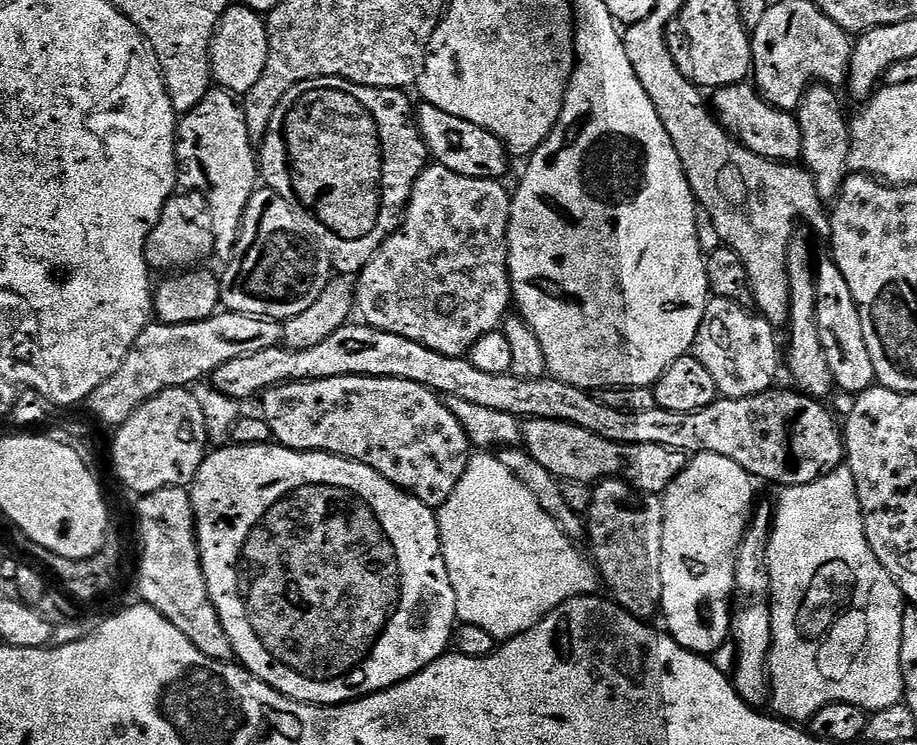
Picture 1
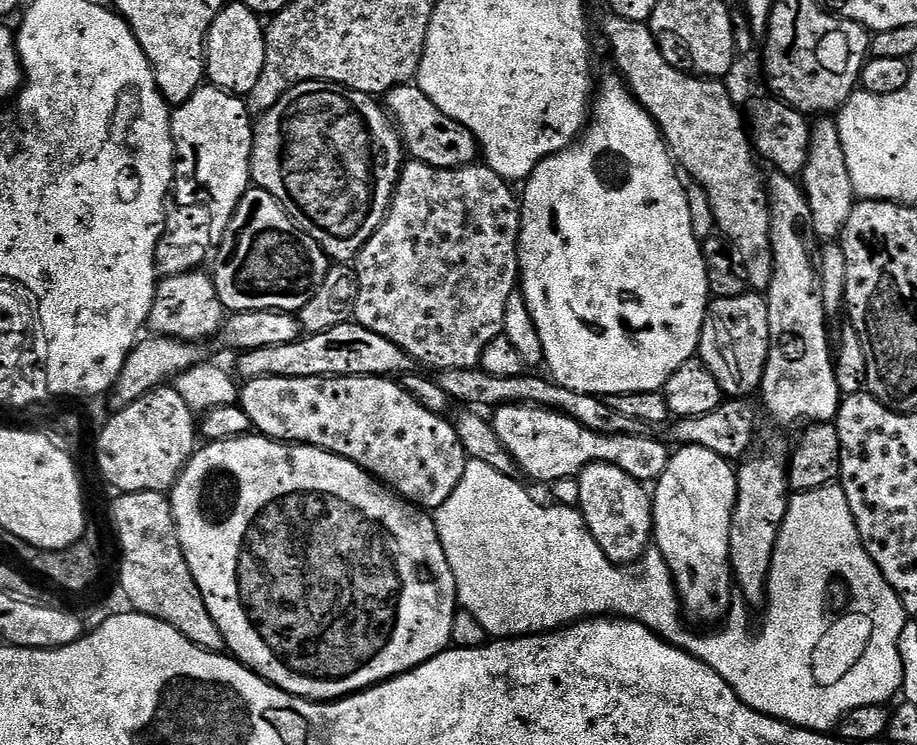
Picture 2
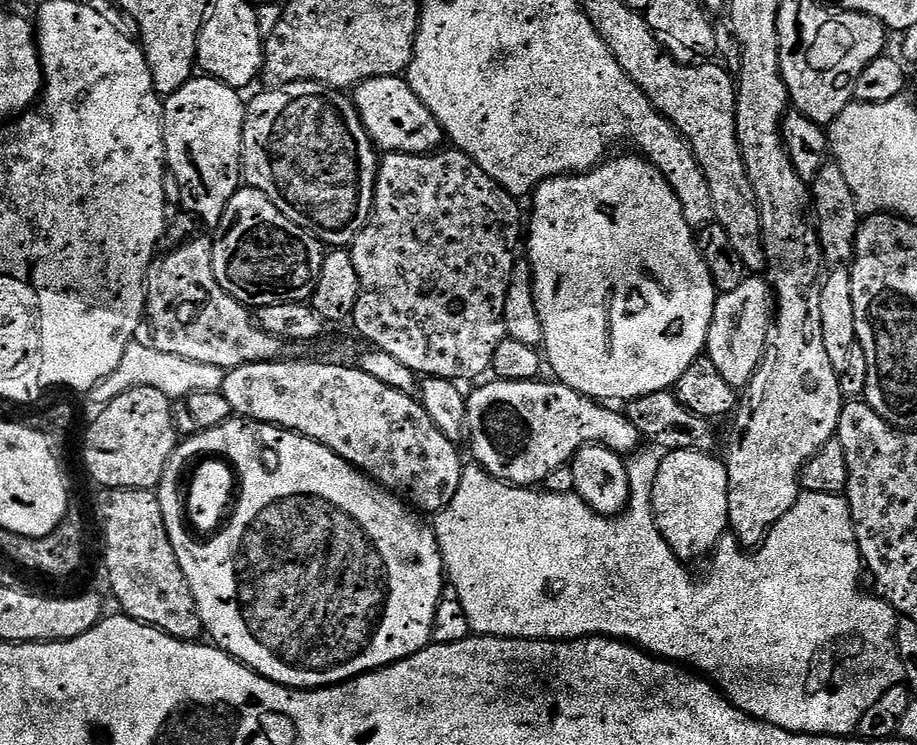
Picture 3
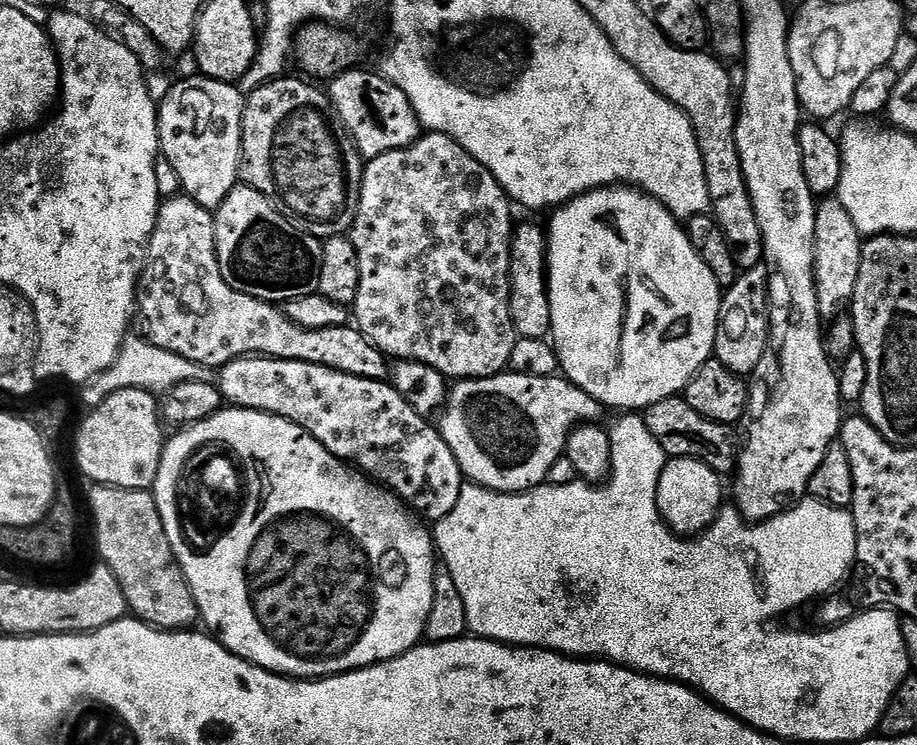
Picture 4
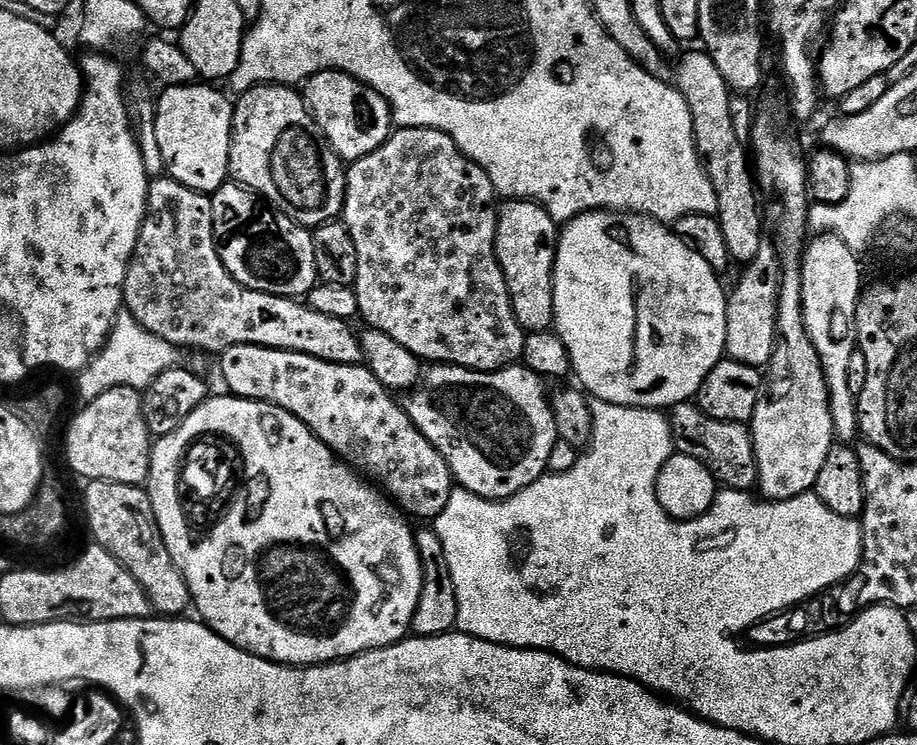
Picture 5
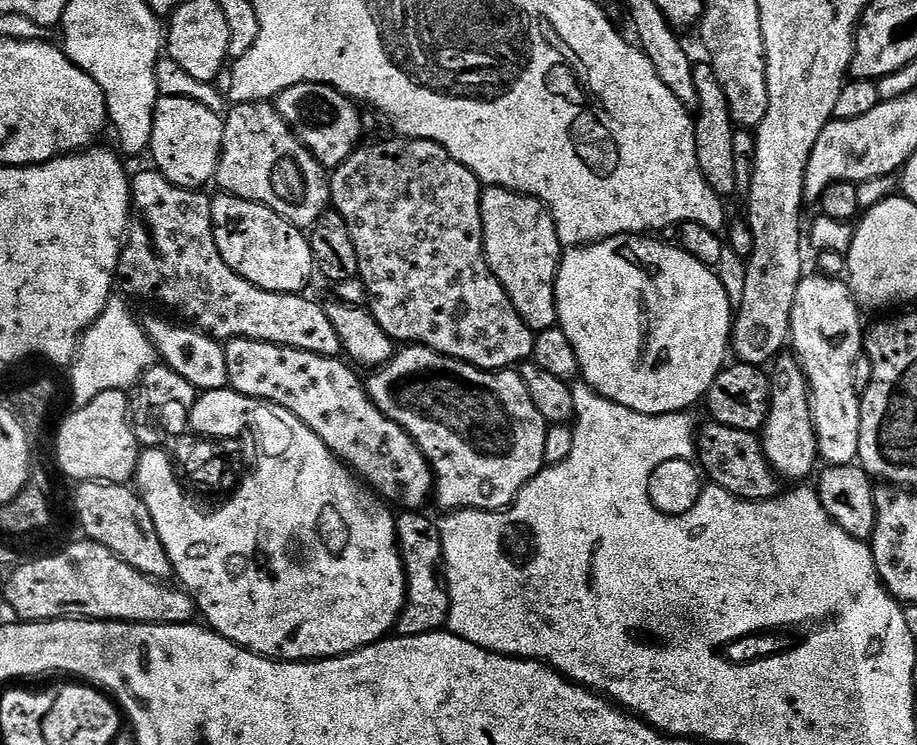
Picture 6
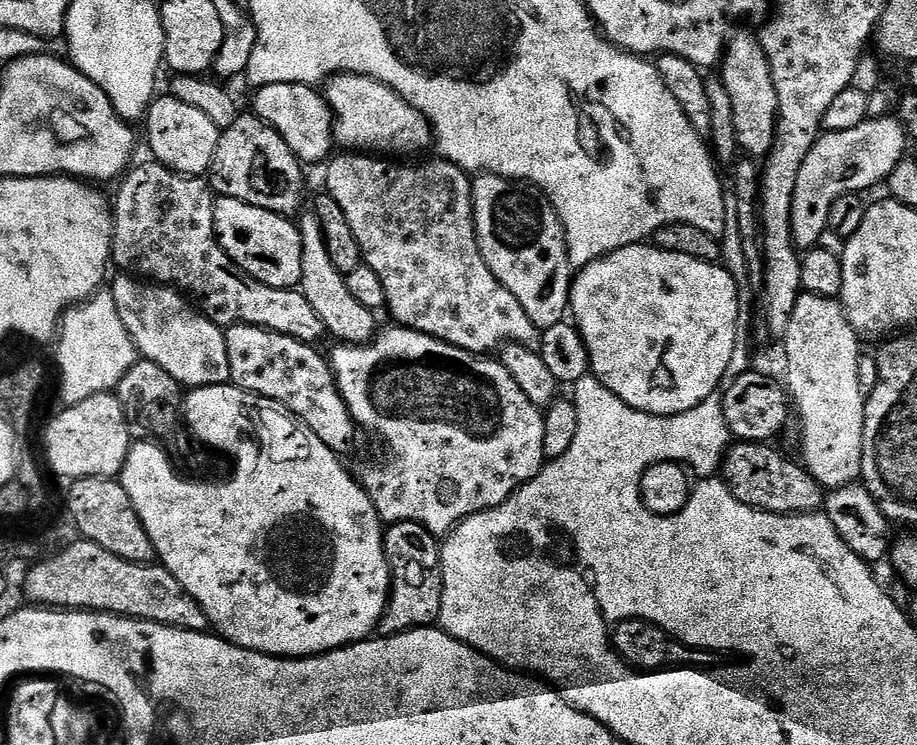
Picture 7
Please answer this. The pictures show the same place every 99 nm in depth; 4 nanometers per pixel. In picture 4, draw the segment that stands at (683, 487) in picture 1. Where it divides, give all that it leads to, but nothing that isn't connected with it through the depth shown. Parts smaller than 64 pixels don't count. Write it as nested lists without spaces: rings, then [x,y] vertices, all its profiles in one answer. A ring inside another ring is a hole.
[[[689,456],[672,458],[665,463],[662,470],[662,478],[658,478],[658,490],[656,491],[656,501],[658,510],[664,523],[672,529],[678,536],[691,538],[700,535],[701,532],[711,528],[716,523],[716,515],[720,513],[724,496],[722,478],[710,466],[706,466],[700,460],[691,460]]]

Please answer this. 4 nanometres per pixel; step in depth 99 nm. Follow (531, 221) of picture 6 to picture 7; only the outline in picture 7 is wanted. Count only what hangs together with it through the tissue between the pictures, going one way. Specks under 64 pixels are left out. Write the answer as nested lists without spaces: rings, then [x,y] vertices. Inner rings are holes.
[[[480,174],[472,180],[472,205],[478,246],[494,278],[498,278],[498,282],[502,282],[502,286],[506,286],[506,290],[518,298],[522,310],[526,310],[526,318],[530,318],[537,328],[543,330],[561,323],[570,308],[574,269],[568,257],[568,243],[560,215],[551,202],[540,189],[527,183],[508,180],[505,176]]]

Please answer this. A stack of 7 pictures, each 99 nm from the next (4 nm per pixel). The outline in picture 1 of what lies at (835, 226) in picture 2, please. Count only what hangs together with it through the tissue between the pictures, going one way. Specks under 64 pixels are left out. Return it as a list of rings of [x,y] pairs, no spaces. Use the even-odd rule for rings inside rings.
[[[819,82],[813,83],[804,92],[799,106],[796,107],[795,117],[802,130],[802,164],[812,176],[814,186],[818,190],[821,201],[835,201],[840,187],[850,174],[848,155],[852,145],[850,120],[844,117],[844,108],[836,97],[837,89]]]

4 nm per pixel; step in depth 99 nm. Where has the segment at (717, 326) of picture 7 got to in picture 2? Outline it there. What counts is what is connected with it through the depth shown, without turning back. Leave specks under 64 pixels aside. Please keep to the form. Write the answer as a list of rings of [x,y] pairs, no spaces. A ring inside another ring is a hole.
[[[619,75],[608,76],[604,81],[599,81],[598,87],[594,92],[594,99],[590,104],[590,119],[587,121],[586,127],[580,133],[578,139],[569,146],[563,148],[558,154],[546,157],[541,160],[539,166],[528,175],[527,180],[523,181],[524,196],[520,200],[520,242],[518,245],[518,255],[520,257],[520,275],[518,277],[519,291],[524,293],[524,301],[530,310],[530,318],[534,318],[534,326],[538,326],[538,338],[542,338],[542,350],[544,351],[544,364],[550,373],[551,379],[557,384],[566,386],[566,390],[578,390],[582,394],[590,394],[591,396],[599,396],[607,398],[609,396],[621,396],[622,394],[634,394],[635,392],[658,392],[664,387],[664,383],[670,378],[670,374],[674,374],[674,370],[678,370],[678,366],[682,366],[685,362],[693,359],[697,355],[700,346],[700,335],[702,334],[702,326],[704,319],[708,313],[708,305],[710,303],[710,293],[708,291],[708,279],[706,278],[706,262],[704,261],[704,250],[702,242],[694,234],[694,226],[690,222],[690,202],[688,201],[688,188],[686,184],[680,181],[681,173],[678,171],[678,165],[672,158],[672,153],[668,151],[667,144],[664,143],[664,135],[660,133],[660,128],[656,121],[653,120],[647,110],[640,104],[640,101],[630,91],[627,83]]]

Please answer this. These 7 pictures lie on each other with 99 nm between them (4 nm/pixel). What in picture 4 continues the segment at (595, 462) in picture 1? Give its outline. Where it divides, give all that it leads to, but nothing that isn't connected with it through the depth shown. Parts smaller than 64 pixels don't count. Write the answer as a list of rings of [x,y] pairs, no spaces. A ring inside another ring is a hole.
[[[505,370],[498,376],[453,383],[439,413],[438,427],[446,446],[450,446],[454,458],[458,458],[465,481],[495,492],[528,492],[547,481],[550,466],[564,455],[568,436],[577,424],[599,421],[605,412],[604,405],[563,375],[534,378]]]

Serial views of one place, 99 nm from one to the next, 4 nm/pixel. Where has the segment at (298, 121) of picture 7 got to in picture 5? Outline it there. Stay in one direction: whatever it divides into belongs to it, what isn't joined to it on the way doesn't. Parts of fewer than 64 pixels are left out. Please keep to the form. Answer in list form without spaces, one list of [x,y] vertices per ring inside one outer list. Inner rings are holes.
[[[321,70],[311,80],[303,81],[302,95],[305,106],[320,127],[320,135],[345,162],[374,154],[374,150],[381,148],[394,131],[392,107],[386,98],[345,72]]]

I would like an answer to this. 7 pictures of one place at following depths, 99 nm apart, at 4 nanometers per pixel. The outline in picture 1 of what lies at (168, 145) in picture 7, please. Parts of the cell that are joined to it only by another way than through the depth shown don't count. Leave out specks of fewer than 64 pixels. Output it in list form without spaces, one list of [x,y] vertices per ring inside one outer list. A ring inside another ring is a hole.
[[[212,90],[206,98],[202,98],[202,102],[198,102],[198,106],[194,106],[194,110],[183,113],[182,119],[179,121],[176,130],[176,161],[177,161],[177,185],[183,191],[199,192],[206,198],[206,202],[209,205],[208,220],[213,228],[213,236],[215,242],[215,255],[221,258],[227,258],[232,255],[234,246],[236,245],[236,239],[240,236],[240,227],[244,221],[244,211],[246,206],[250,202],[252,193],[256,191],[258,187],[258,156],[254,151],[254,142],[249,139],[248,131],[246,130],[246,118],[244,117],[244,109],[238,103],[235,95],[229,94],[223,90]]]

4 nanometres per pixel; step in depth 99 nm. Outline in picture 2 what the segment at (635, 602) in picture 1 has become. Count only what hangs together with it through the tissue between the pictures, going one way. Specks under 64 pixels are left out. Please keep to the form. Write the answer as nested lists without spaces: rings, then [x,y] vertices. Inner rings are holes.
[[[588,464],[576,477],[580,503],[578,510],[584,515],[586,526],[602,546],[606,558],[621,566],[636,563],[649,549],[653,539],[652,498],[641,481],[635,480],[626,470],[613,464]]]

